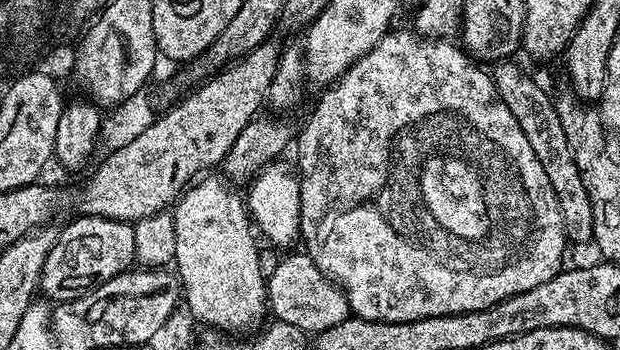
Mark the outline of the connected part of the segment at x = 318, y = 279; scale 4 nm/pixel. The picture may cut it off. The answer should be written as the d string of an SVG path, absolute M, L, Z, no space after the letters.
M305 254L299 256L287 256L275 269L270 269L267 276L267 303L272 317L281 322L289 322L289 326L297 326L305 334L318 334L337 326L337 322L348 319L347 296L342 288L331 277L326 276Z

